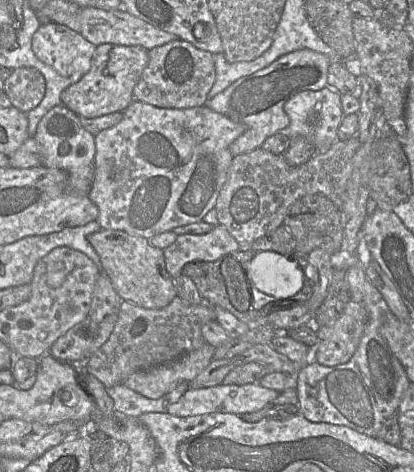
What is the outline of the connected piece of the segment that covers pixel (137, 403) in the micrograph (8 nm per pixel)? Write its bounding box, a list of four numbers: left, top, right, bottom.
[107,382,189,417]

